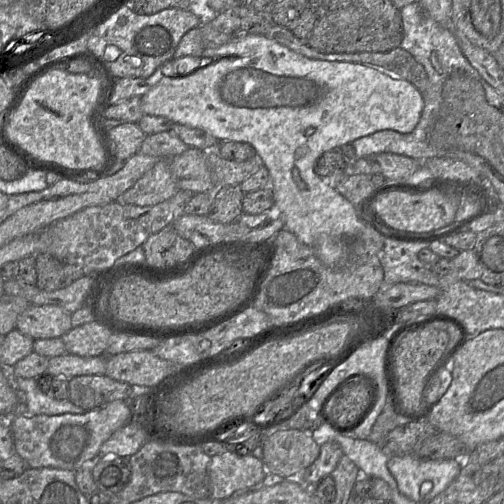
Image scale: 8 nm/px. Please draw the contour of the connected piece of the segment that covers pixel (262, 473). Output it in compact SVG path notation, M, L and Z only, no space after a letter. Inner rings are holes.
M230 451L211 457L208 475L212 500L224 500L236 493L246 493L250 488L271 480L261 459L252 454L239 455Z

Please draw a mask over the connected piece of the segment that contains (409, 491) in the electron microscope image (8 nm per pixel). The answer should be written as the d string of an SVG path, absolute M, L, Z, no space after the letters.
M391 454L387 467L403 495L418 503L428 503L457 477L463 462L460 459L432 460Z

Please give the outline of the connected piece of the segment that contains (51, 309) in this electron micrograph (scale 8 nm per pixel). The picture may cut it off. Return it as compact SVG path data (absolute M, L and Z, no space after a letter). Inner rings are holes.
M31 304L16 321L16 329L32 339L61 338L73 327L69 312L56 305Z

